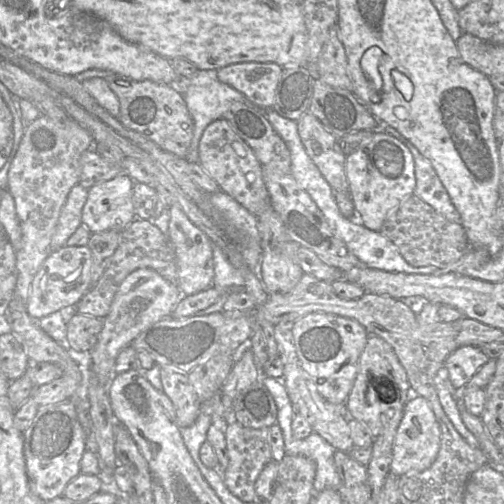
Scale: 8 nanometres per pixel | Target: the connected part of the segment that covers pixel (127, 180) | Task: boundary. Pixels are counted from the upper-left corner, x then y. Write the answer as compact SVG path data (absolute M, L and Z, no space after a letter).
M126 173L88 189L82 226L90 232L122 232L136 217L132 201L135 181Z

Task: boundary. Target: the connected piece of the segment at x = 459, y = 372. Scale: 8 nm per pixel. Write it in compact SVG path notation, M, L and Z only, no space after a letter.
M463 346L456 349L444 363L452 387L458 389L465 386L489 360L490 358L484 355L478 347Z

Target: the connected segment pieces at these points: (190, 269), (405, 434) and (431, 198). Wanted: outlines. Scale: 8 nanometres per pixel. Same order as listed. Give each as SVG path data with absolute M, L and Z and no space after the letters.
M173 205L167 210L170 215L168 238L175 249L178 268L178 280L175 286L185 296L194 295L212 288L214 282L214 258L211 240L189 220L181 207Z
M422 397L407 401L393 442L391 473L399 477L428 469L437 457L440 437L440 427L428 401Z
M378 122L373 132L384 132L404 144L411 152L415 166L416 185L414 196L430 205L437 213L451 222L460 223L460 214L441 183L430 161L417 148L394 128Z

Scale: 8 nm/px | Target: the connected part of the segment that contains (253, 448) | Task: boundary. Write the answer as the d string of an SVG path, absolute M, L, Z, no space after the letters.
M229 421L224 430L224 436L229 459L227 467L219 471L222 474L224 484L240 500L245 502L258 501L259 498L255 492L256 480L265 466L273 461L268 441L268 429L244 428L235 421Z

